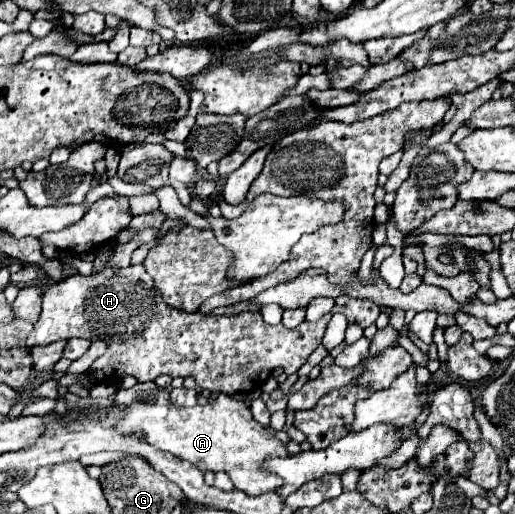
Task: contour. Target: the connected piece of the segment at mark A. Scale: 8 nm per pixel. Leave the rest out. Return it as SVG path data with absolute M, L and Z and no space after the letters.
M136 383L130 389L118 389L114 399L124 409L124 419L116 423L118 431L130 433L134 429L142 429L144 439L152 447L190 461L202 473L228 473L234 487L250 497L276 491L276 487L280 487L280 477L264 471L262 465L270 457L288 457L288 449L272 433L272 429L254 421L244 401L236 401L230 395L218 395L214 403L204 407L176 407L170 401L168 389L154 383Z

